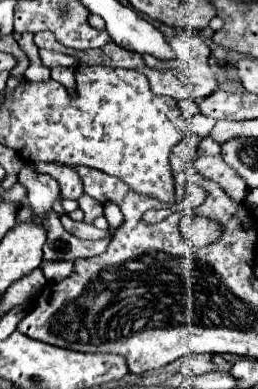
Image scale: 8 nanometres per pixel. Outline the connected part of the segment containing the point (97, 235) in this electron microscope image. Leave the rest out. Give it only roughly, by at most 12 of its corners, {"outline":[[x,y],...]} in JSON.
{"outline":[[67,214],[61,216],[67,232],[77,238],[101,240],[111,236],[87,222],[75,222]]}

